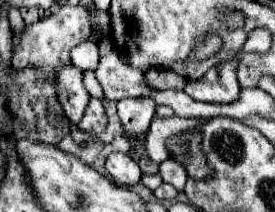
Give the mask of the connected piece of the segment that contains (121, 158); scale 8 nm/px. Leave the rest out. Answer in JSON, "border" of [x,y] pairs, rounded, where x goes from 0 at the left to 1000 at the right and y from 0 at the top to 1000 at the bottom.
{"border":[[[396,722],[389,759],[382,759],[382,797],[389,797],[396,835],[425,873],[447,873],[447,882],[498,873],[520,825],[498,759],[462,722]]]}

